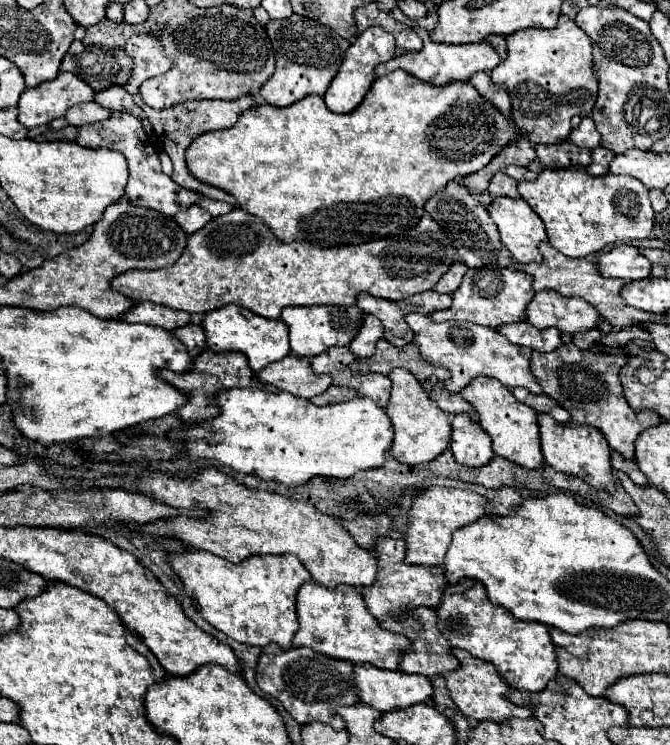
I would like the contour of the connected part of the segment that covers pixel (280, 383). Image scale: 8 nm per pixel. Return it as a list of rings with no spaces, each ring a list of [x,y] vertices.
[[[290,354],[258,372],[258,380],[272,384],[278,390],[286,390],[298,398],[314,398],[332,384],[332,376],[314,374],[310,358]]]

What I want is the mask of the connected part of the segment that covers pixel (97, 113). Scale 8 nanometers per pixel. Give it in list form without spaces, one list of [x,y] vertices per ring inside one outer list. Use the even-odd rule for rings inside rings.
[[[96,102],[90,104],[82,104],[82,106],[74,106],[66,112],[66,120],[72,126],[84,126],[84,124],[94,124],[100,120],[108,120],[110,118],[110,110],[98,106]]]

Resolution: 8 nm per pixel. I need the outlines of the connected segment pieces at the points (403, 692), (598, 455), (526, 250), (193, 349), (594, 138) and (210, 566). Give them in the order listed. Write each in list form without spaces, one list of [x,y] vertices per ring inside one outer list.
[[[356,664],[354,666],[354,686],[358,692],[360,702],[380,710],[380,712],[390,712],[398,708],[408,708],[420,702],[430,702],[434,688],[426,676],[412,676],[400,670],[382,670],[370,664]]]
[[[550,414],[538,416],[540,424],[540,438],[542,438],[542,454],[546,464],[550,464],[554,470],[578,476],[584,482],[588,482],[596,490],[608,490],[614,492],[614,472],[610,466],[610,446],[602,432],[598,432],[592,426],[580,426],[570,422],[568,426],[558,426]]]
[[[496,198],[488,212],[500,230],[504,246],[510,250],[516,262],[542,262],[538,244],[548,240],[544,222],[540,222],[538,214],[534,214],[534,210],[526,206],[522,198]]]
[[[188,324],[188,326],[182,326],[180,330],[176,330],[174,334],[186,344],[186,348],[188,348],[192,358],[196,358],[200,352],[206,350],[206,336],[204,336],[202,326]]]
[[[584,118],[580,122],[580,126],[572,128],[572,132],[568,136],[568,142],[576,144],[580,148],[590,148],[590,150],[598,148],[600,146],[600,134],[598,134],[592,118]]]
[[[186,550],[170,554],[168,560],[180,576],[186,596],[196,600],[200,616],[214,628],[248,646],[264,648],[276,642],[284,650],[292,648],[292,638],[298,632],[296,592],[310,580],[310,572],[294,554],[260,554],[232,564],[210,552]]]

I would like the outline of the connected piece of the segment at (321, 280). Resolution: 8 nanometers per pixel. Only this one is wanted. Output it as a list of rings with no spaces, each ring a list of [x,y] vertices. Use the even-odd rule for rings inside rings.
[[[242,208],[210,220],[202,230],[188,236],[188,246],[178,262],[170,268],[160,268],[152,272],[132,270],[124,272],[112,282],[112,290],[122,292],[132,300],[150,300],[174,310],[184,312],[210,312],[226,304],[238,304],[252,310],[264,318],[280,318],[282,308],[286,306],[318,306],[318,304],[336,304],[350,306],[354,304],[360,292],[368,292],[386,300],[404,300],[408,296],[432,290],[436,282],[446,274],[446,270],[458,260],[458,252],[452,248],[452,242],[446,238],[444,230],[428,216],[410,230],[410,234],[394,236],[378,242],[364,242],[354,246],[334,246],[320,248],[306,242],[282,242],[264,226],[258,216],[246,214]]]

